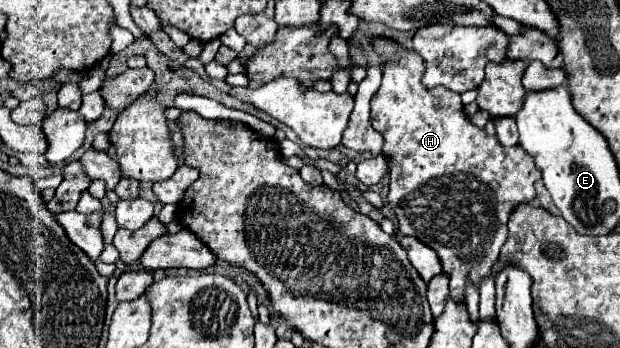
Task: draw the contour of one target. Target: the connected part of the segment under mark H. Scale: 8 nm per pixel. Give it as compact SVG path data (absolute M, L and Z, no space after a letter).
M375 36L369 42L373 52L383 60L383 82L371 100L371 124L383 134L383 154L391 158L387 204L397 214L399 232L403 236L415 236L439 254L443 272L451 276L451 296L463 300L465 278L479 284L483 276L489 276L491 266L497 262L501 246L507 240L507 220L511 210L519 202L531 202L535 198L533 184L541 174L535 168L535 162L523 154L521 146L503 148L495 136L489 138L485 130L471 124L465 112L461 112L461 94L447 88L425 88L421 82L425 72L423 58L403 48L393 38Z

